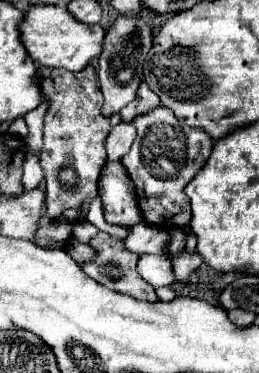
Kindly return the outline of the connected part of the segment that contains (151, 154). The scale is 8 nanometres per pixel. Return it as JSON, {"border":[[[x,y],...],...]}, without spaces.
{"border":[[[165,106],[141,114],[131,124],[137,128],[137,138],[121,162],[137,188],[137,200],[145,222],[165,228],[189,226],[191,206],[183,188],[209,158],[213,150],[211,136],[205,130],[183,126]]]}

